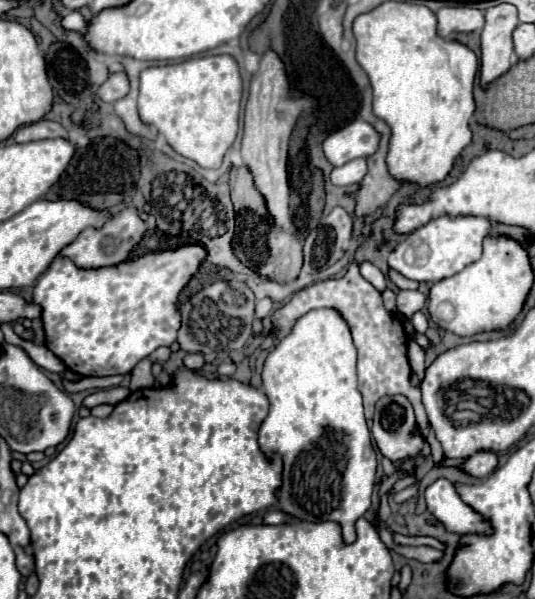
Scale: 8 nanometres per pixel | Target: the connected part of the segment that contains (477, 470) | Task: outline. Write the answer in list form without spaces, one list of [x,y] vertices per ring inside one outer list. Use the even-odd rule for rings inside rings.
[[[481,451],[481,453],[475,453],[469,457],[469,461],[463,465],[463,469],[473,475],[473,477],[485,477],[489,475],[499,463],[499,457],[497,453],[493,451]]]

